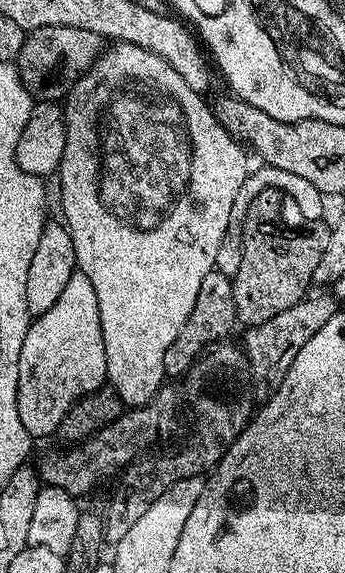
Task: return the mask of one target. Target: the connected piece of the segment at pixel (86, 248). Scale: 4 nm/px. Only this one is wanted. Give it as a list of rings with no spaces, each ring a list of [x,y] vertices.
[[[116,42],[109,45],[91,68],[74,83],[62,102],[66,124],[66,148],[62,152],[58,171],[60,206],[64,209],[62,221],[70,232],[70,240],[74,240],[76,268],[89,278],[90,284],[94,284],[94,292],[98,295],[102,340],[106,344],[107,385],[118,392],[128,408],[145,406],[150,399],[155,398],[165,381],[166,352],[170,344],[174,344],[174,336],[182,332],[182,324],[186,324],[190,312],[194,312],[194,300],[198,300],[198,288],[202,288],[202,280],[206,280],[208,273],[216,269],[218,248],[230,224],[230,208],[234,208],[238,188],[242,188],[250,173],[249,155],[245,147],[232,138],[230,132],[222,128],[222,124],[218,124],[216,113],[207,101],[204,103],[204,97],[201,91],[190,88],[190,84],[186,84],[186,80],[182,80],[182,76],[166,60],[162,60],[162,56],[129,42]]]

